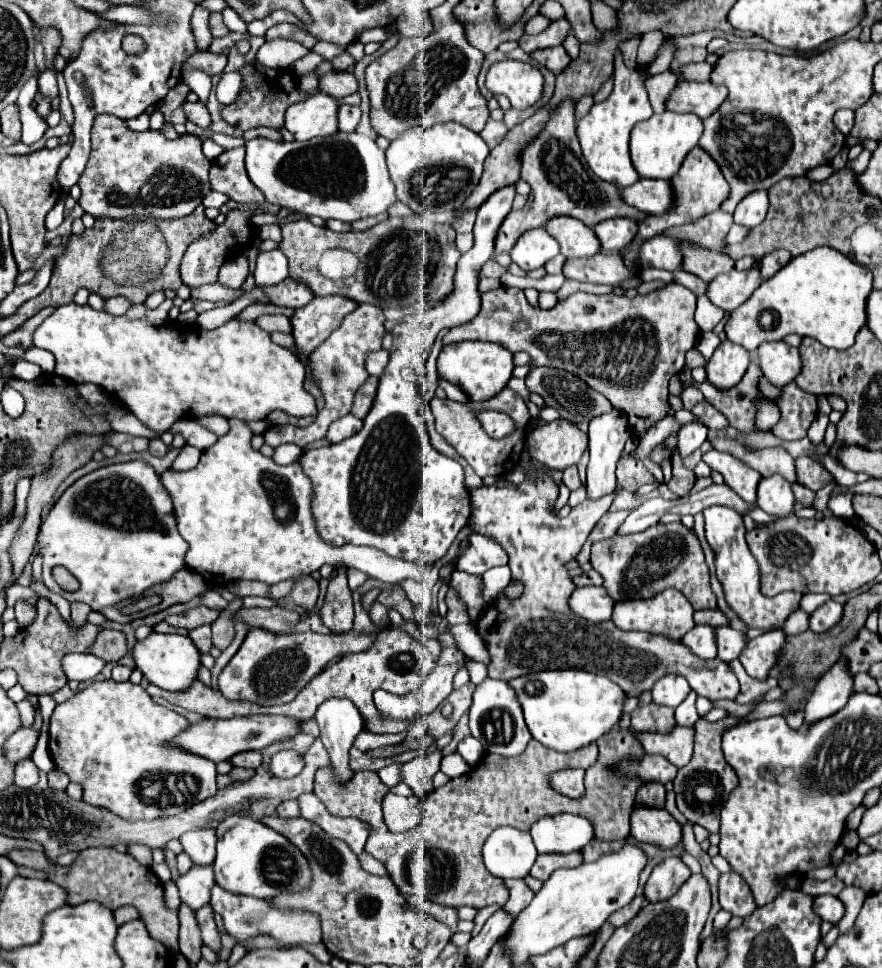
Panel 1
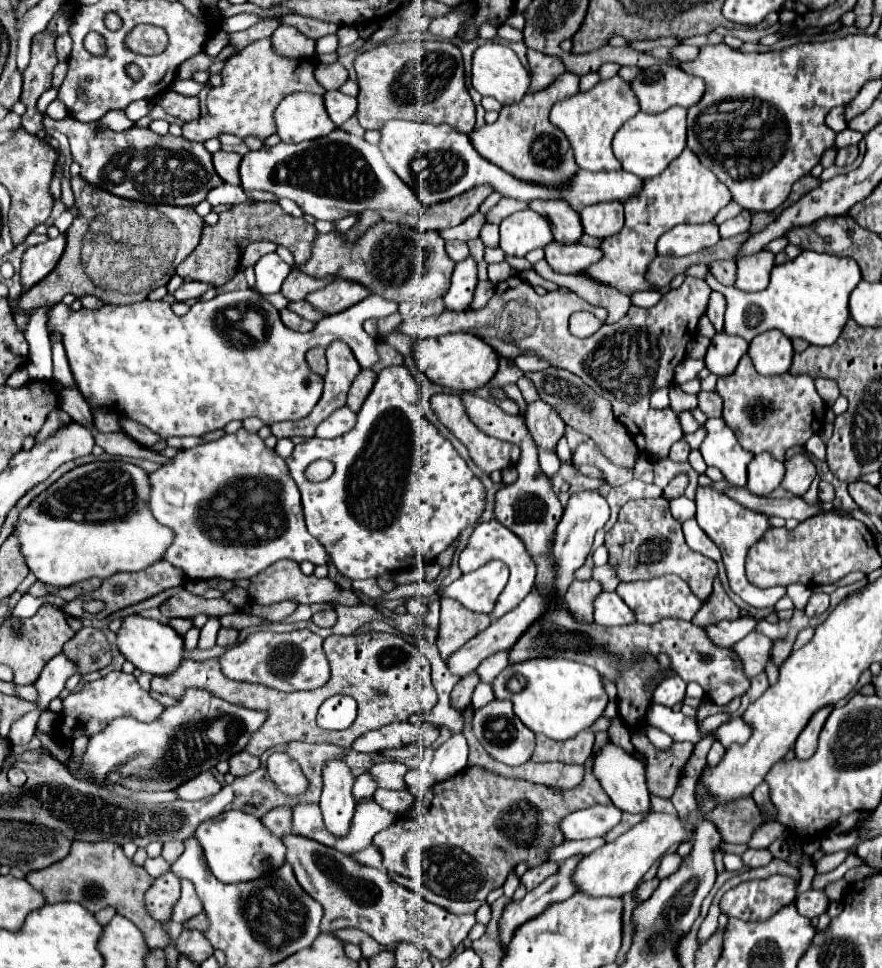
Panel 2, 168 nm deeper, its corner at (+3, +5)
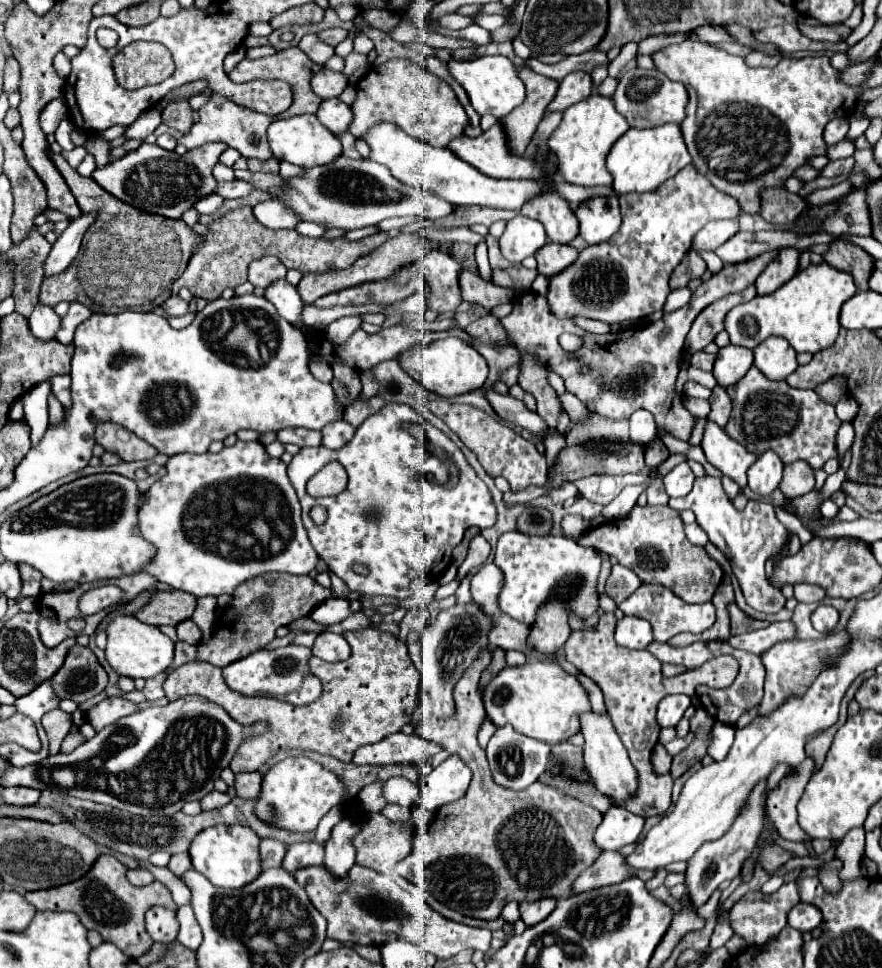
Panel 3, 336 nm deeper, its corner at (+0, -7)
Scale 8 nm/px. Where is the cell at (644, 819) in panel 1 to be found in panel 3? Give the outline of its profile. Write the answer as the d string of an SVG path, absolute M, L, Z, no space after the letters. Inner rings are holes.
M587 711L581 715L581 733L585 737L585 745L583 745L583 759L585 759L585 767L591 775L591 781L595 783L595 787L607 795L609 799L615 801L623 801L627 797L631 797L637 789L637 771L629 761L627 749L623 747L609 715L601 715L595 711Z

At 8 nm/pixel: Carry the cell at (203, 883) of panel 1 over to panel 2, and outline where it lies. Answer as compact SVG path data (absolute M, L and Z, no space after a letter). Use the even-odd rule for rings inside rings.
M182 879L182 893L180 893L180 899L176 901L176 907L172 909L172 919L178 923L184 923L194 915L198 915L200 911L202 907L192 883L188 883L188 879Z

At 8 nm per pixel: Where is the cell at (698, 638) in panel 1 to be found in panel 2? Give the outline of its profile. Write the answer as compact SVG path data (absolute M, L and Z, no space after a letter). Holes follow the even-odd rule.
M738 617L734 621L720 621L714 623L712 627L704 627L704 631L708 631L708 639L712 639L716 647L730 647L742 637L746 637L754 629L754 625L756 625L754 619Z

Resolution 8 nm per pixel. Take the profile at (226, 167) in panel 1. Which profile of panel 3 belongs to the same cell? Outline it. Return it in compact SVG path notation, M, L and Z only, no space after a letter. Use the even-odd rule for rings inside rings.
M217 163L217 165L213 167L213 177L215 177L217 181L233 181L233 179L235 179L235 177L233 177L233 169L227 167L227 165L221 165L221 163Z

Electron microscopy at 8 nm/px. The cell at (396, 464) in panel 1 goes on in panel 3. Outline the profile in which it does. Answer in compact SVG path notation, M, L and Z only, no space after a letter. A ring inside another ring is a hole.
M385 405L379 413L365 419L351 443L339 451L331 451L323 445L303 447L287 465L287 475L301 501L303 525L311 545L329 569L345 581L349 591L359 595L411 597L417 579L425 579L429 573L445 573L451 565L451 551L461 543L467 527L493 527L497 519L487 485L477 477L461 449L409 405ZM401 423L421 423L429 441L453 455L461 471L457 487L445 489L449 481L447 463L425 451L411 433L399 427ZM329 461L339 461L345 467L349 483L339 495L313 499L305 485L313 477L313 471L319 471ZM429 475L435 477L435 483L427 481ZM315 505L327 509L327 521L323 525L315 525L309 517ZM355 563L365 565L367 573L355 573Z

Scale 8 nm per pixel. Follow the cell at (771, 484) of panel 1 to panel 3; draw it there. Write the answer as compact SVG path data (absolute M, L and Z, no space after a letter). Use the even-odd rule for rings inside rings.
M765 451L755 459L755 463L747 471L749 487L755 493L769 495L773 489L779 487L783 475L783 461L773 451Z

